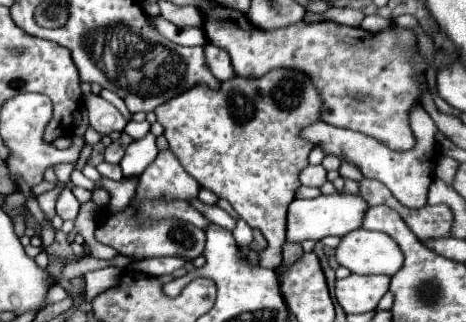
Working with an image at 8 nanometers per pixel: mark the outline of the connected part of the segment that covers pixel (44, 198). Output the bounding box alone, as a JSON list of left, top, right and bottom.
[36,187,60,219]

